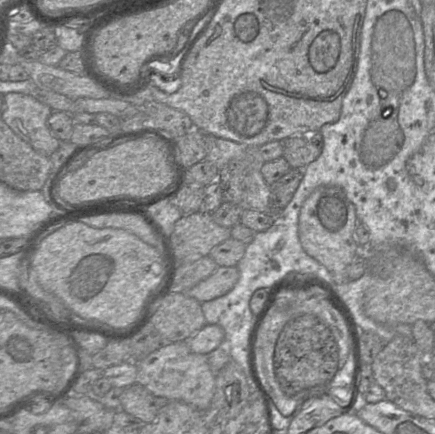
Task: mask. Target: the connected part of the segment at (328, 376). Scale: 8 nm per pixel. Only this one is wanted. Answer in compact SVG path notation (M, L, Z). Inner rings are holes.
M320 287L307 290L280 292L265 317L257 335L255 364L258 376L272 402L285 417L293 417L309 397L324 394L321 386L327 385L339 369L344 367L350 346L346 322L334 308Z

